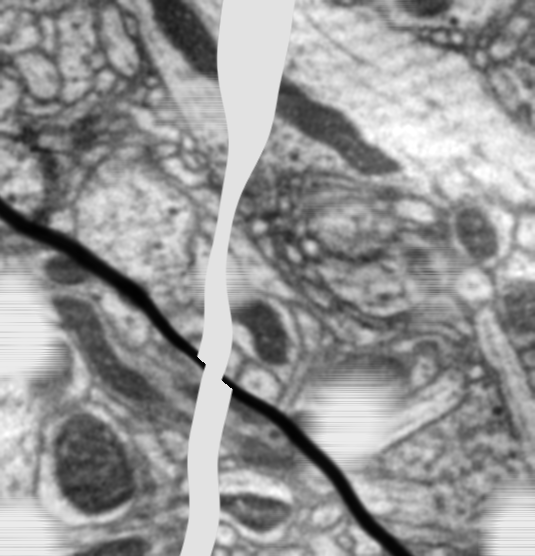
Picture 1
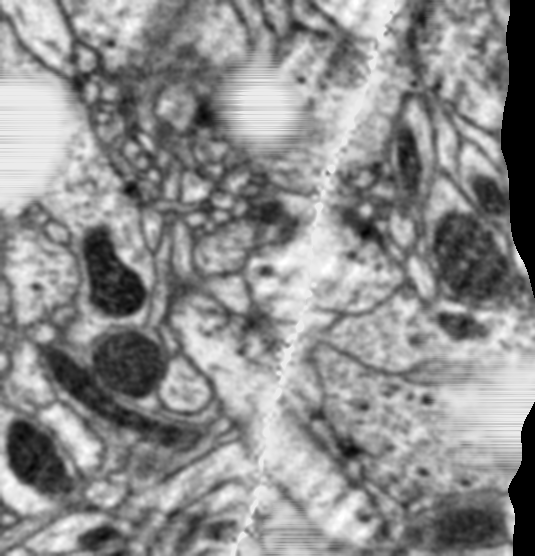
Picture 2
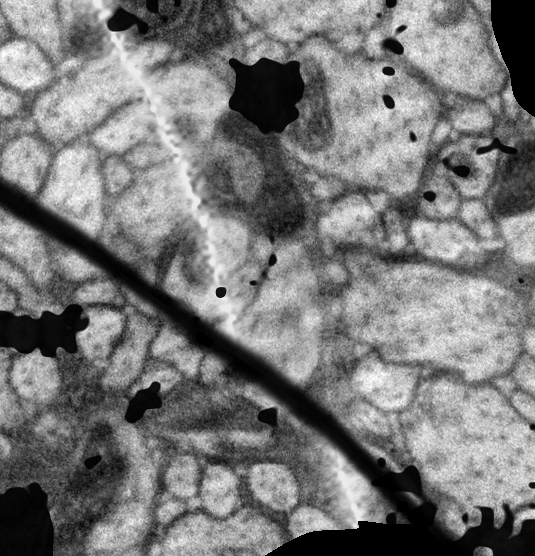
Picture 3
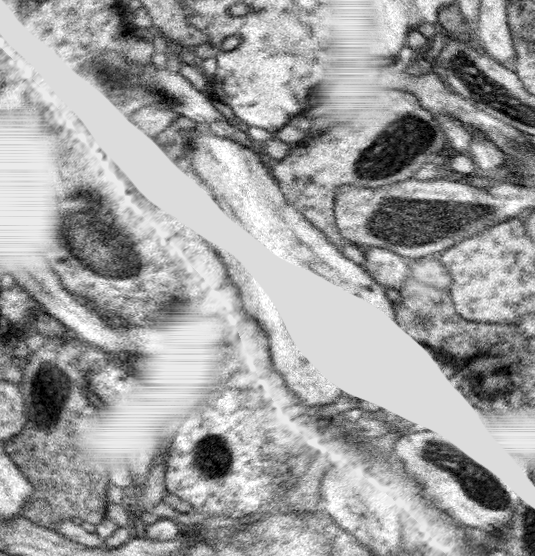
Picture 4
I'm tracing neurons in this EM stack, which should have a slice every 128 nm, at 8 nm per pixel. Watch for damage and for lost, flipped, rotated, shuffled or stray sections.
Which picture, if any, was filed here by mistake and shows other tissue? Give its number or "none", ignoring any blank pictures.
3

